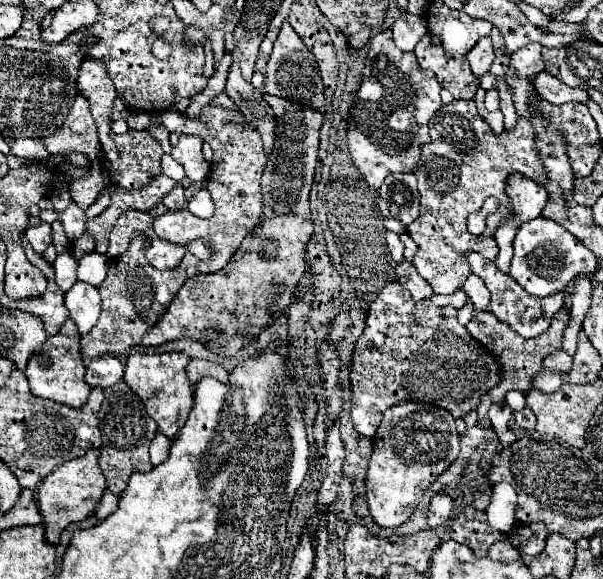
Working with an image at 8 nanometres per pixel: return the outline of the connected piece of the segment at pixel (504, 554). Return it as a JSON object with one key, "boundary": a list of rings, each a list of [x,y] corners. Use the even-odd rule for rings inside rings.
{"boundary":[[[497,540],[491,548],[489,548],[489,558],[495,560],[519,560],[519,552],[515,550],[515,546],[509,540]]]}

